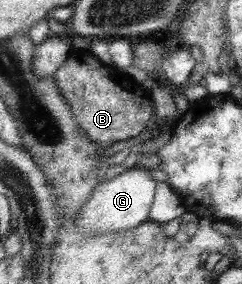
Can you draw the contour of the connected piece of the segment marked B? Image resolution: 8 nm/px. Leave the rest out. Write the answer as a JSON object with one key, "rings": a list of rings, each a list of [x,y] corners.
{"rings":[[[72,45],[69,47],[68,55],[64,59],[64,63],[54,71],[52,80],[60,92],[63,100],[72,114],[72,120],[76,122],[76,128],[83,131],[83,134],[91,139],[93,143],[105,147],[112,145],[114,142],[134,137],[144,129],[150,115],[153,113],[151,95],[149,91],[143,90],[138,83],[131,78],[120,75],[110,66],[100,63],[90,51],[82,51],[74,49]]]}

